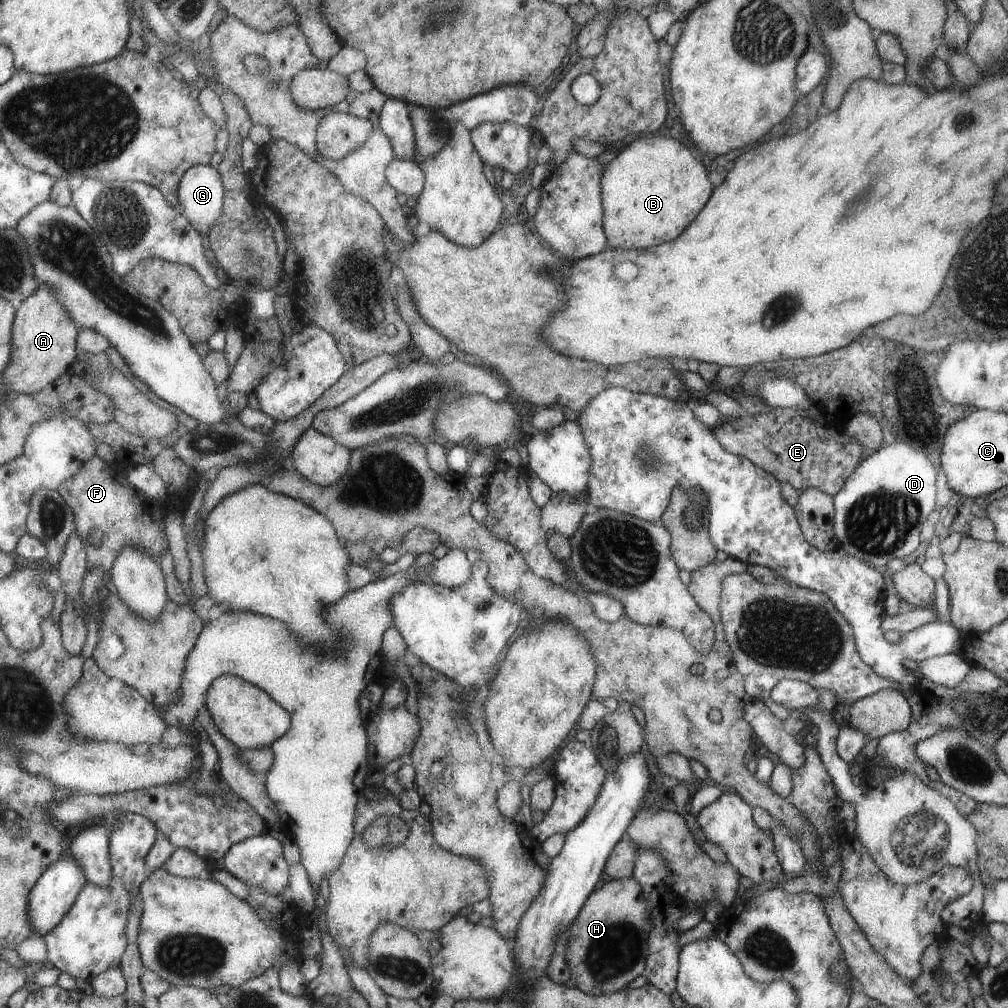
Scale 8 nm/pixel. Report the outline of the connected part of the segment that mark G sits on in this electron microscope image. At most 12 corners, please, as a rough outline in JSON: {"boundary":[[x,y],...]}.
{"boundary":[[192,166],[178,209],[203,236],[221,218],[218,168]]}

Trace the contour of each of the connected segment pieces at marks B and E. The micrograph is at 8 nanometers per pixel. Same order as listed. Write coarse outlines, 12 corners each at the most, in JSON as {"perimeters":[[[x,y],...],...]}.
{"perimeters":[[[674,136],[602,168],[607,244],[673,240],[713,186]],[[801,409],[723,415],[723,450],[832,498],[865,453]]]}

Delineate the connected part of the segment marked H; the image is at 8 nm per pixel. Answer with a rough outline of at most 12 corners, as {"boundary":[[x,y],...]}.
{"boundary":[[631,876],[603,879],[568,928],[574,988],[642,974],[650,908]]}

